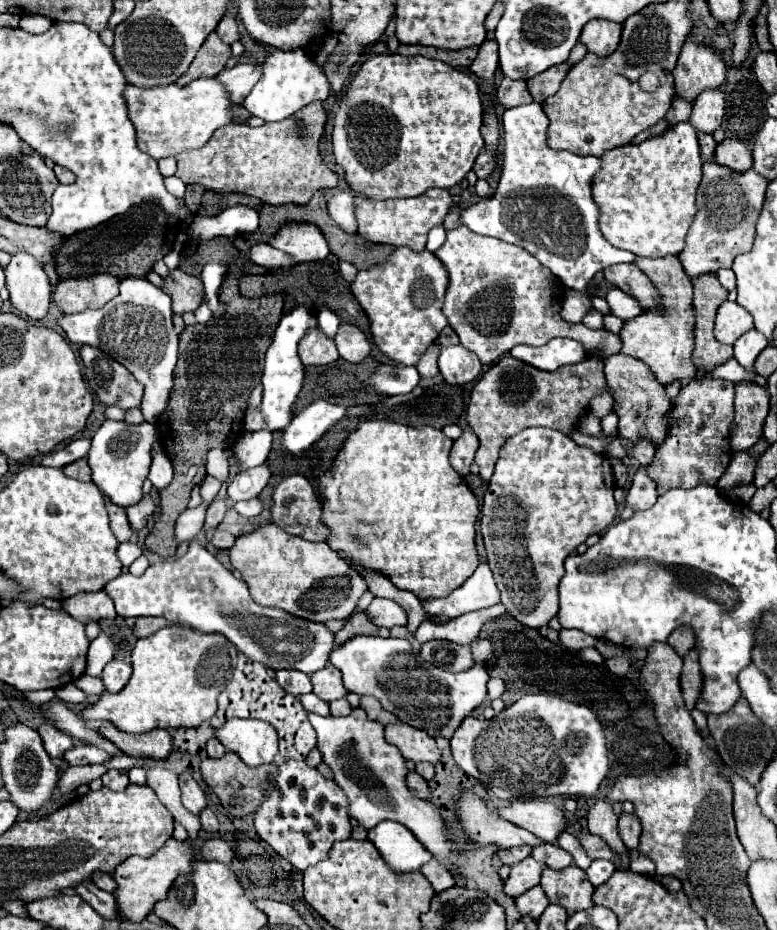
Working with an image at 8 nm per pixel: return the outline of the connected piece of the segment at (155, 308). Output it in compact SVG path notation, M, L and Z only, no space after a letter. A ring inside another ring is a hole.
M128 276L120 280L120 294L100 310L86 310L82 314L60 316L58 324L74 344L90 344L110 354L124 364L134 378L144 384L144 398L140 404L142 416L156 422L164 412L172 392L172 372L178 358L178 334L172 326L170 296L156 288L146 278Z

